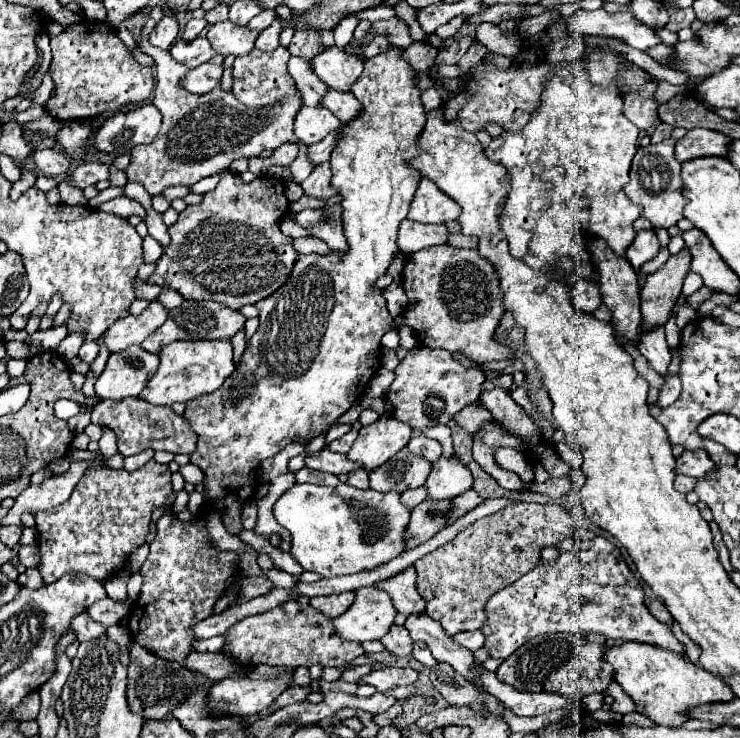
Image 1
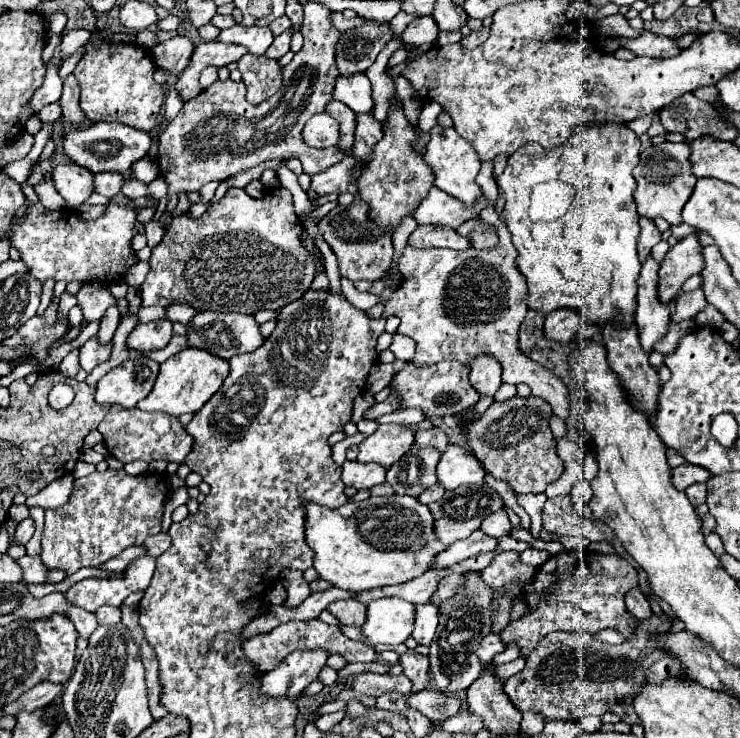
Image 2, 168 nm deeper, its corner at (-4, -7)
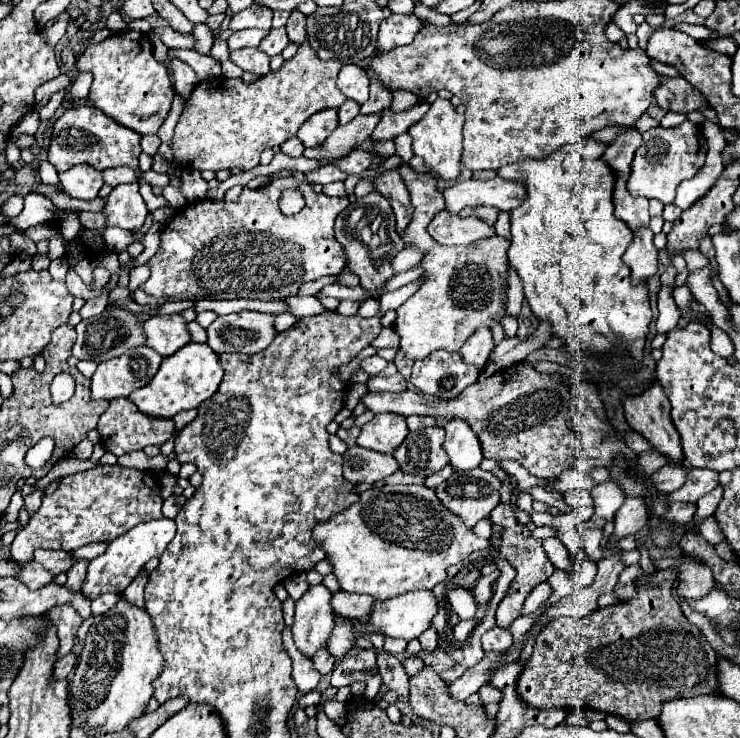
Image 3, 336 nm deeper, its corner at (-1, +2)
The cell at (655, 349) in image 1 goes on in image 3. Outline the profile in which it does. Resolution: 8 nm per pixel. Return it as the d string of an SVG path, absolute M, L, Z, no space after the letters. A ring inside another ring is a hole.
M638 228L634 232L632 244L626 250L624 260L630 264L632 280L636 284L648 282L648 278L658 272L658 262L656 262L658 250L656 250L652 238L654 238L654 232L650 228Z

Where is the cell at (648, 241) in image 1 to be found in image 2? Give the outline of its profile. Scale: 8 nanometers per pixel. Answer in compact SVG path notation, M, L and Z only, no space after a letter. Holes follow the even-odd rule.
M641 217L639 223L641 223L641 235L639 235L639 261L643 263L643 261L647 259L647 255L651 253L653 245L657 245L657 243L661 241L661 233L657 231L655 223L649 221L649 219L645 219L645 217Z

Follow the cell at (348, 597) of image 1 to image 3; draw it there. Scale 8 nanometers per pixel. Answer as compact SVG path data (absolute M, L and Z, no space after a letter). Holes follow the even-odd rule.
M340 590L332 596L332 606L334 606L334 612L340 616L362 620L362 618L370 616L374 598L366 596L366 594L352 594L352 592Z

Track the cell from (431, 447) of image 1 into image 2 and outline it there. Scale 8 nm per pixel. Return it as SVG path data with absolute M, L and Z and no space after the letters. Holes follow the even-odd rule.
M433 427L433 429L429 429L429 431L417 431L417 433L415 433L415 445L417 445L419 449L421 449L421 447L433 447L433 449L437 449L439 453L443 453L443 451L447 449L449 441L447 441L447 435L445 435L441 429Z

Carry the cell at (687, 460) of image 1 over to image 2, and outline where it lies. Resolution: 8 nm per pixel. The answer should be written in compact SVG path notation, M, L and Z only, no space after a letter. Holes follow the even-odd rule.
M683 463L679 467L673 469L673 485L683 491L687 489L689 485L693 483L703 483L711 477L709 471L705 471L705 467L699 467L699 465L689 465L689 463Z

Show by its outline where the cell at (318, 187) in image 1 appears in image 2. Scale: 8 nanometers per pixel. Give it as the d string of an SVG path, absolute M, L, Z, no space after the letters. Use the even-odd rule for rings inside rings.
M345 157L337 165L331 165L327 171L319 173L311 179L311 189L319 195L341 195L341 193L357 193L357 185L353 185L353 179L349 177L349 169L355 165L355 157Z

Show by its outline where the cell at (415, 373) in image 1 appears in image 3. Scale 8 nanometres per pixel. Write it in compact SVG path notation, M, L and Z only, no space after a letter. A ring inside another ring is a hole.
M434 350L424 360L412 366L410 382L424 396L438 396L442 400L456 398L466 386L478 380L480 368L464 364L460 352Z

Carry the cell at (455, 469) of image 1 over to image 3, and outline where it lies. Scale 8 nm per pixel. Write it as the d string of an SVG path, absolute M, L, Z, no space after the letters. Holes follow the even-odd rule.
M452 418L446 422L446 442L444 448L448 452L450 464L456 470L470 470L482 462L482 446L474 430L466 420Z

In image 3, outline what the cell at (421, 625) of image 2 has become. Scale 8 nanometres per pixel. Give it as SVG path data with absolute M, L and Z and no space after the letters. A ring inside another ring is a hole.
M428 628L418 640L420 640L420 644L422 644L422 650L432 652L432 650L438 648L438 634L436 634L434 628Z

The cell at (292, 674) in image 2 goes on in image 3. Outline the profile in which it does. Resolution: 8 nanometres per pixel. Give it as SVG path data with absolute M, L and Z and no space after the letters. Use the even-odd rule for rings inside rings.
M310 586L310 590L296 602L296 616L292 624L292 636L304 656L326 646L330 630L334 626L334 610L330 606L332 592L326 586Z

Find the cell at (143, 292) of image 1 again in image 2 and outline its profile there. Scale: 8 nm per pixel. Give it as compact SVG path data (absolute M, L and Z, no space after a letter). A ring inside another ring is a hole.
M177 303L167 305L165 311L167 311L167 317L171 321L181 321L181 323L187 323L195 315L195 309L193 307L189 307L189 305L177 305Z

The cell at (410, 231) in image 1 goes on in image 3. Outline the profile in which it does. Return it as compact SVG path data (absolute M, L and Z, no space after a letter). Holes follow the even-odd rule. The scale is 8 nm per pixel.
M448 210L438 212L428 226L428 234L438 244L474 244L478 240L490 238L496 234L494 226L486 224L480 218L460 218L458 214L450 214Z

